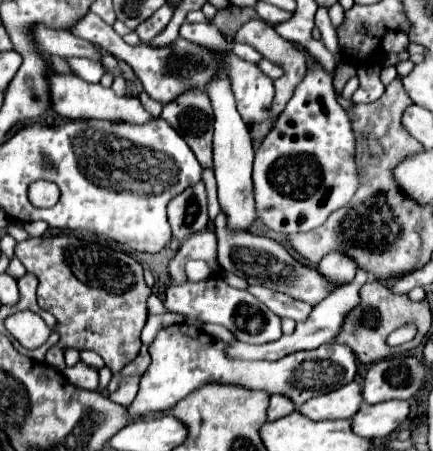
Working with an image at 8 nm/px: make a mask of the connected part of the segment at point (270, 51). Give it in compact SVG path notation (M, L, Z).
M251 20L251 22L247 22L247 24L237 32L235 40L237 40L237 42L247 42L247 44L251 44L251 46L257 48L267 60L271 60L273 64L277 64L277 66L281 66L281 68L285 70L285 74L283 74L279 80L273 82L273 84L275 84L275 100L273 100L273 106L271 106L271 120L267 120L267 122L263 122L263 124L253 124L253 126L251 126L251 138L253 138L255 142L259 142L259 140L263 140L263 136L271 130L271 124L273 124L273 120L281 114L281 110L285 110L285 104L287 104L289 98L293 96L293 90L297 88L297 82L301 82L301 78L305 76L305 70L307 70L307 66L305 66L305 56L303 56L303 50L295 48L293 42L287 42L285 38L281 38L281 36L275 32L275 28L273 28L269 22L263 22L263 20Z

